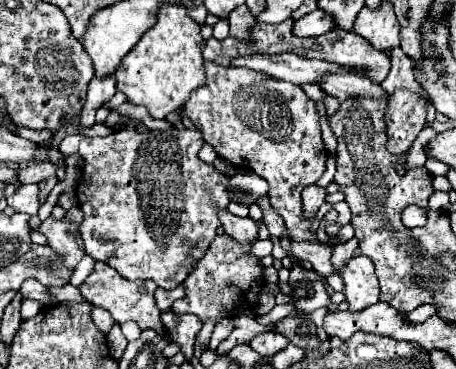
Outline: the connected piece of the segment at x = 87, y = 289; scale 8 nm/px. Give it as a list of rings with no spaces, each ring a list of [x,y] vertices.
[[[101,261],[95,263],[93,273],[79,285],[81,295],[89,303],[93,303],[95,307],[109,311],[115,321],[119,321],[119,323],[135,321],[141,329],[159,331],[159,329],[165,329],[165,327],[159,319],[161,313],[157,311],[157,305],[155,305],[155,299],[153,299],[155,289],[157,289],[157,285],[153,281],[127,281],[121,275],[117,275],[117,271],[113,271],[107,263],[101,263]]]

